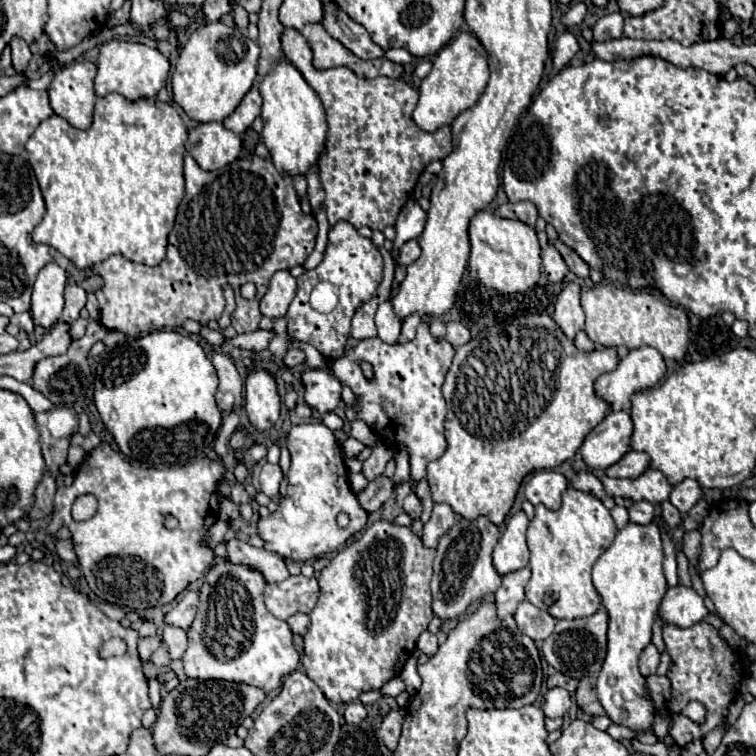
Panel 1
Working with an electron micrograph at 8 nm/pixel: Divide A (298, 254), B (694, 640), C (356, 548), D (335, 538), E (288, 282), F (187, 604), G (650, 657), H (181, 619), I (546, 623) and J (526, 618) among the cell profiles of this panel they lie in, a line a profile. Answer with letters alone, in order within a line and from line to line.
A
B
C
D
E
F H
G
I J

